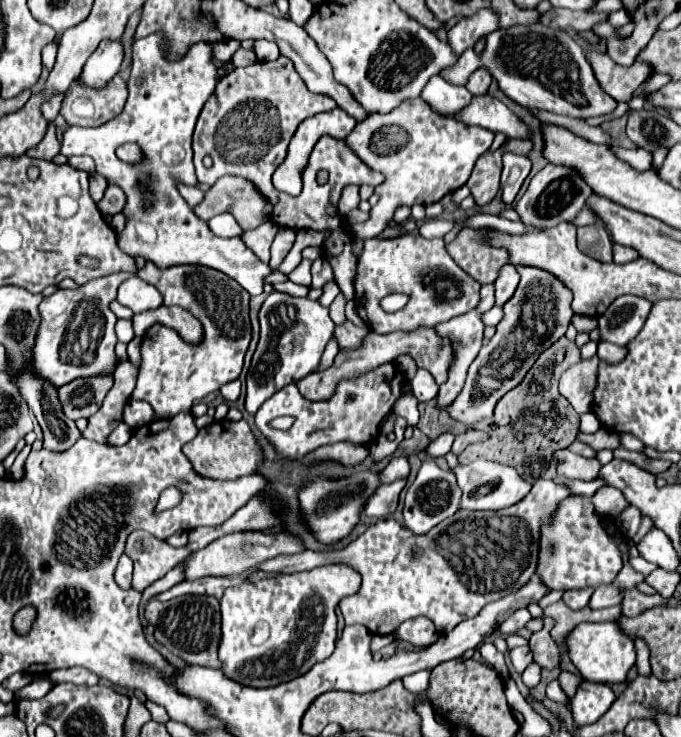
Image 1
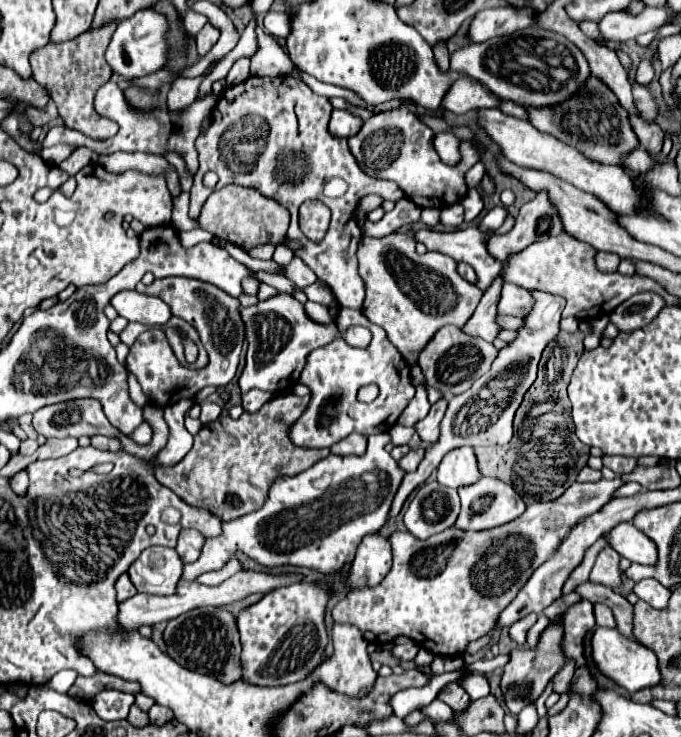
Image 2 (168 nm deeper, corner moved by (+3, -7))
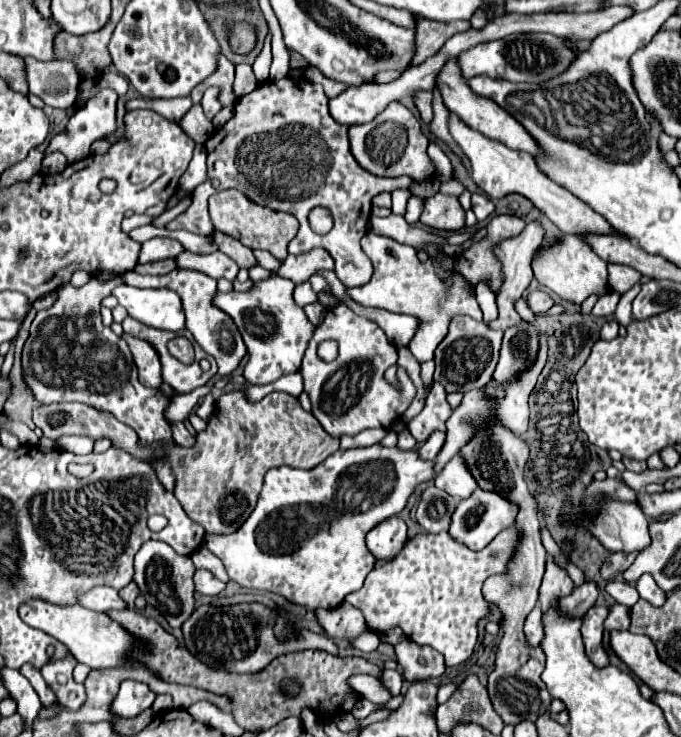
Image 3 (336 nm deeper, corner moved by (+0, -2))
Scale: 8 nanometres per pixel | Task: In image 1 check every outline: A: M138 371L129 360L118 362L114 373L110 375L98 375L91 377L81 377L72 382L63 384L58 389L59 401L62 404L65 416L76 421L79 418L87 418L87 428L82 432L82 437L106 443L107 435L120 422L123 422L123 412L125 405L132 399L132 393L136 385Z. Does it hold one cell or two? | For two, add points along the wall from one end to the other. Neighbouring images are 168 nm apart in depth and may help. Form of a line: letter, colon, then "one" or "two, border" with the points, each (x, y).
A: two, border (112, 374), (112, 385), (102, 399), (98, 409), (88, 419)

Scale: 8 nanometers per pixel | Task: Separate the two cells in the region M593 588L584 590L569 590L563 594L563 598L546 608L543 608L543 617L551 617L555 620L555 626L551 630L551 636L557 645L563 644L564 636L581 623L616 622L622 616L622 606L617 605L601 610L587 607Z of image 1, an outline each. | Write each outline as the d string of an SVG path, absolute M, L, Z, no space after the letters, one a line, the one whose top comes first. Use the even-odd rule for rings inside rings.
M585 588L584 590L569 590L563 594L562 600L568 608L582 609L587 607L591 594L594 592L593 588Z
M558 600L546 608L543 608L543 617L551 617L555 620L555 626L551 630L551 636L557 645L563 644L564 636L569 631L581 623L601 623L616 622L622 616L622 606L617 605L610 608L602 608L601 610L585 607L582 609L571 609L564 604L562 600Z

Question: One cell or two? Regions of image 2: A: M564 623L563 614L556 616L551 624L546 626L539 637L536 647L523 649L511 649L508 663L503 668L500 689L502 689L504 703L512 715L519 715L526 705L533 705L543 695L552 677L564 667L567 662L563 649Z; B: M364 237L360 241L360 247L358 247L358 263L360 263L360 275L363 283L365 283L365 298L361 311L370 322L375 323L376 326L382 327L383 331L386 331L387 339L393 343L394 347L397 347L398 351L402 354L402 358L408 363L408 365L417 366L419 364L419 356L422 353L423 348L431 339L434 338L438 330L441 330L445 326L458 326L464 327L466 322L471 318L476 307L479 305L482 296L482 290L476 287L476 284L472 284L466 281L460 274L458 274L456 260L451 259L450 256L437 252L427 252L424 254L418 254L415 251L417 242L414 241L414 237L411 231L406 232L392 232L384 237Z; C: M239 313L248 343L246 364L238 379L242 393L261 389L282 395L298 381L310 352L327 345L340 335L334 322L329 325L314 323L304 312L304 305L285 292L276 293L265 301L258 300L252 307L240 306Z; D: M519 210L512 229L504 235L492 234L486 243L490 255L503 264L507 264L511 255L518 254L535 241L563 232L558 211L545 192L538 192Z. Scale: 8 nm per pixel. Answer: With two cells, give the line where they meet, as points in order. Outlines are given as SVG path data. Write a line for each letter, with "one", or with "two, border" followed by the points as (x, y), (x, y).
A: one
B: one
C: one
D: one

